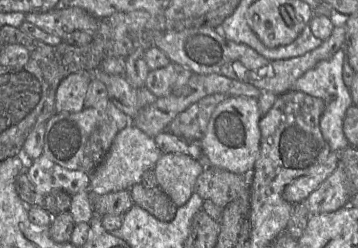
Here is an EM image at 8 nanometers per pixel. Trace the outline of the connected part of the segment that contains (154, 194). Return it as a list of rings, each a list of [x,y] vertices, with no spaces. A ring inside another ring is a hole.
[[[138,183],[129,191],[134,204],[142,207],[158,220],[170,222],[175,218],[178,207],[159,186],[149,189]]]

